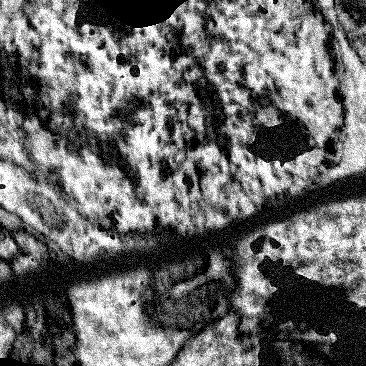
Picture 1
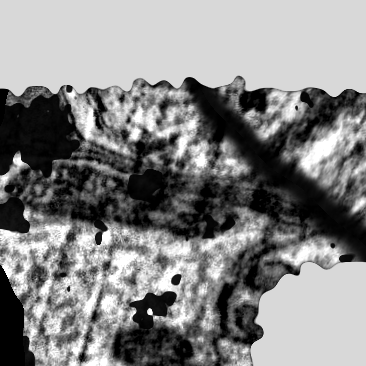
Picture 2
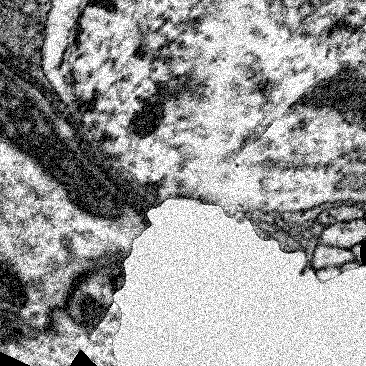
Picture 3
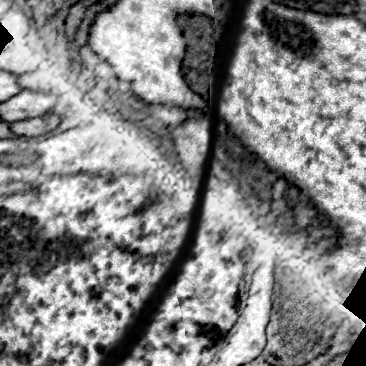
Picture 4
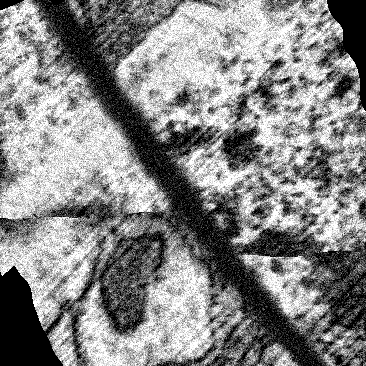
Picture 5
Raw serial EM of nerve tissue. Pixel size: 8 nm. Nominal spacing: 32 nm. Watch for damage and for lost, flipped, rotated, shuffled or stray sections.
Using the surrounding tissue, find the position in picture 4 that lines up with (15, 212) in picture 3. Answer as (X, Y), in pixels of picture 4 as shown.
(278, 106)

